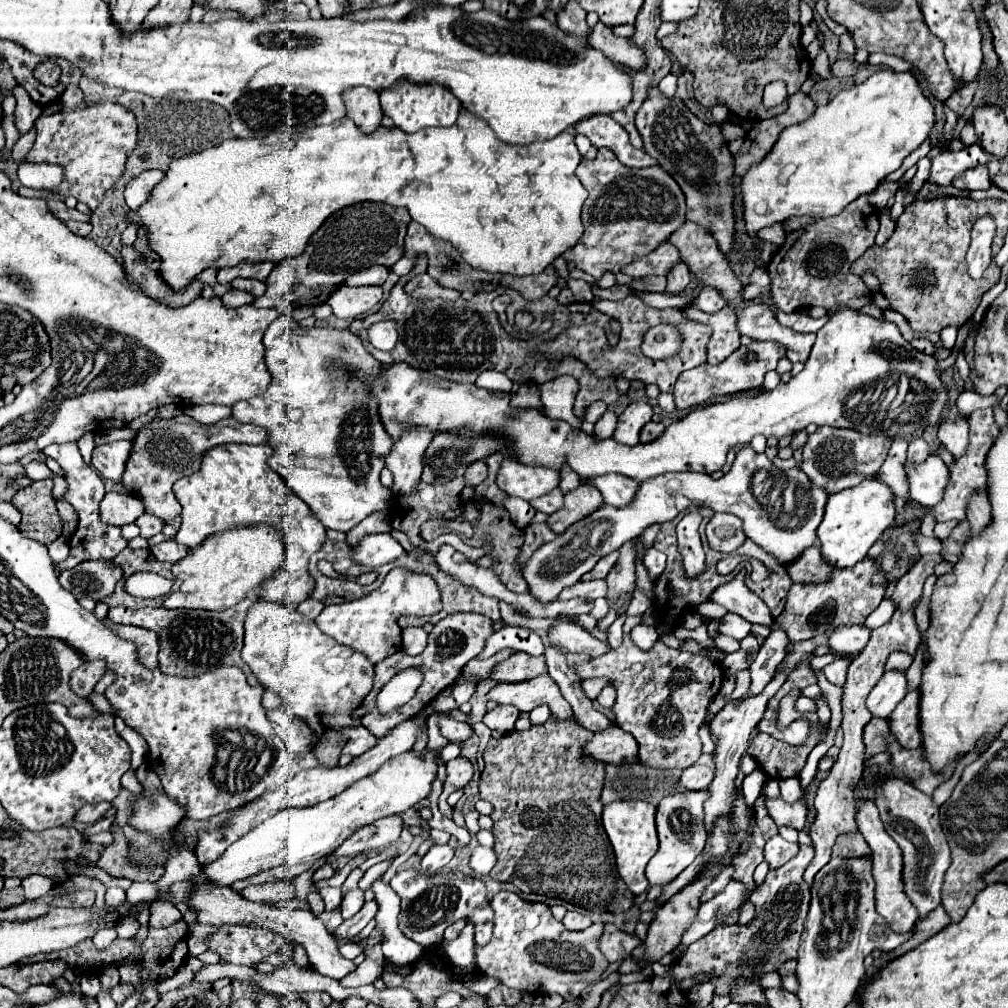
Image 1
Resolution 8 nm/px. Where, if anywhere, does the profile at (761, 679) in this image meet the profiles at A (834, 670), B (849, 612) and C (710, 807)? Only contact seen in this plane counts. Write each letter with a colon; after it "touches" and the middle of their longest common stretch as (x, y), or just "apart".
A: apart
B: touches (783, 632)
C: touches (760, 691)

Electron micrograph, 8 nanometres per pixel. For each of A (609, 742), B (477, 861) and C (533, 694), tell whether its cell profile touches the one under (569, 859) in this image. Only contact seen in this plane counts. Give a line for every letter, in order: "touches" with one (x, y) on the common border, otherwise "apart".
A: touches (588, 755)
B: touches (496, 862)
C: touches (560, 719)

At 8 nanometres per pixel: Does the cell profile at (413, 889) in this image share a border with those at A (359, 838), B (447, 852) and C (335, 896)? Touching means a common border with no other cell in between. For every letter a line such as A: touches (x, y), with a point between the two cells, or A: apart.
A: apart
B: touches (430, 873)
C: apart

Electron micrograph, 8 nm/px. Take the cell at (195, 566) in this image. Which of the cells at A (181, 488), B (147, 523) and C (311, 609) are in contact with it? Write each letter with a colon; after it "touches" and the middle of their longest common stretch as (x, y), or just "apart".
A: touches (247, 526)
B: apart
C: apart

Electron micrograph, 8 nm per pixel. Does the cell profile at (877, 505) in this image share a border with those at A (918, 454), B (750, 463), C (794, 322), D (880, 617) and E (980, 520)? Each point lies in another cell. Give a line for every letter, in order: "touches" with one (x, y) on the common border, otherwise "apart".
A: apart
B: touches (821, 520)
C: apart
D: apart
E: apart

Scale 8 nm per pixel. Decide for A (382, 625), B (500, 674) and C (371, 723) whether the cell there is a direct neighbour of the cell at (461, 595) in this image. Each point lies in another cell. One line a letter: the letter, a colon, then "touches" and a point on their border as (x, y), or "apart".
A: touches (421, 616)
B: apart
C: touches (466, 611)

